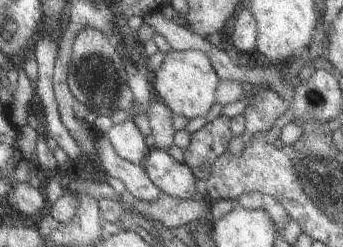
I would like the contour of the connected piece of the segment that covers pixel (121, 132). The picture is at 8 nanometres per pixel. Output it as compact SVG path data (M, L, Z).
M132 118L120 124L114 124L105 134L109 137L117 154L132 163L143 164L152 151Z

